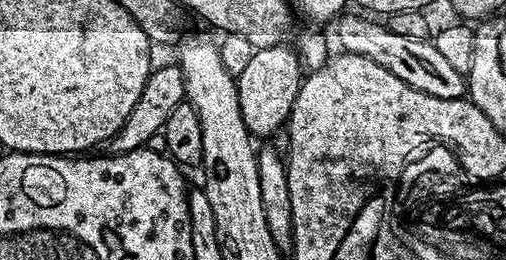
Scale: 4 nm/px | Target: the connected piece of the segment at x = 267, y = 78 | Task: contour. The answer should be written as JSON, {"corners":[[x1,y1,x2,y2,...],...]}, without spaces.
{"corners":[[286,46,259,48,255,51,251,62,236,79,240,114,251,137,270,138,284,128,303,79,304,68,295,51,290,49,289,52]]}

